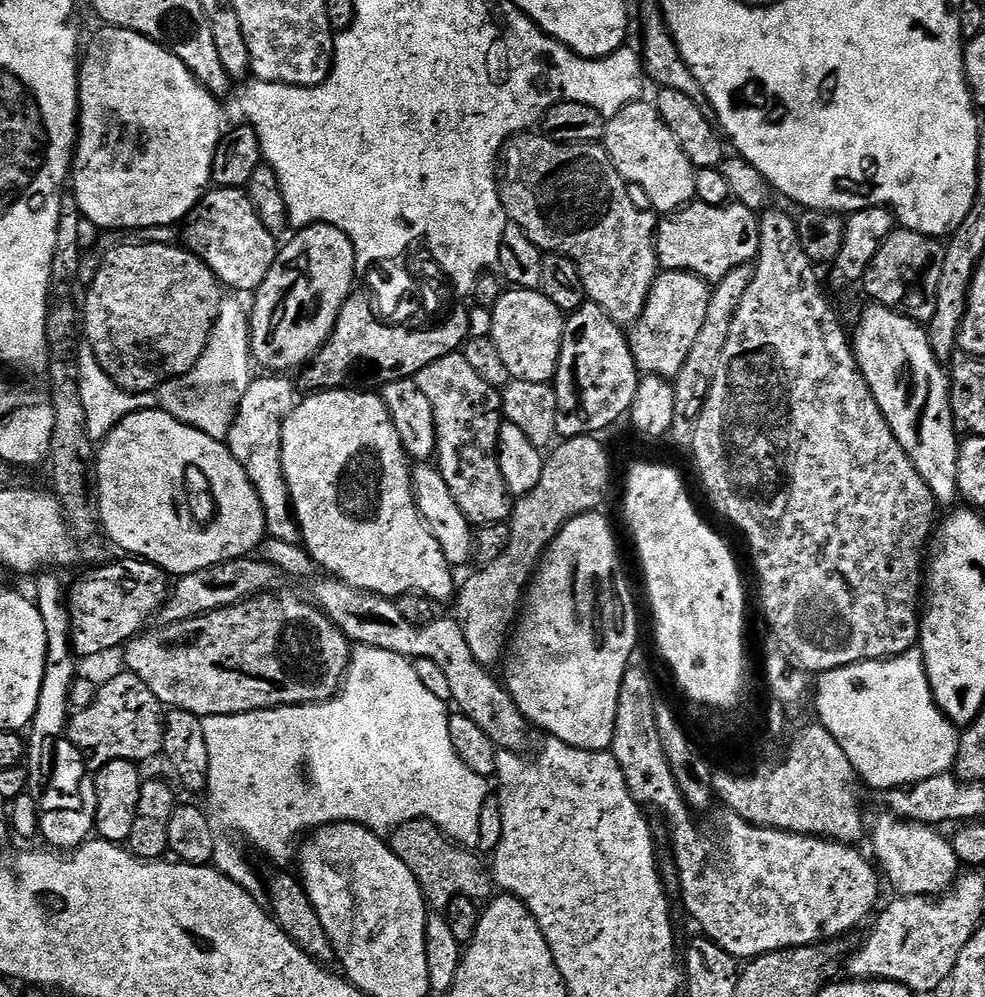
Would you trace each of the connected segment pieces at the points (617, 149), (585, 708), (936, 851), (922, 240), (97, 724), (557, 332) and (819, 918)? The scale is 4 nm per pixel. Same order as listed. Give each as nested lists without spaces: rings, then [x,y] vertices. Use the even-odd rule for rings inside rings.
[[[637,102],[626,106],[621,112],[607,121],[602,147],[616,165],[618,174],[629,185],[641,188],[648,196],[657,196],[660,201],[654,205],[655,211],[660,214],[675,212],[681,205],[693,203],[696,197],[697,169],[690,161],[681,159],[680,163],[680,200],[676,196],[668,196],[676,188],[672,179],[676,176],[676,160],[678,149],[674,134],[662,122],[651,103]]]
[[[599,511],[587,512],[578,518],[574,518],[563,528],[554,539],[552,545],[545,550],[538,561],[538,567],[530,581],[530,587],[526,592],[526,603],[518,616],[518,623],[514,628],[514,635],[506,648],[508,665],[504,668],[503,679],[512,701],[518,706],[518,710],[524,715],[529,725],[541,728],[551,739],[561,740],[575,748],[581,748],[587,752],[607,752],[611,749],[614,738],[614,722],[618,710],[618,690],[622,690],[622,678],[626,670],[633,663],[632,651],[636,648],[636,639],[640,636],[640,628],[636,625],[636,608],[632,605],[632,596],[628,593],[628,584],[620,580],[616,584],[616,575],[620,572],[620,552],[616,549],[616,536],[608,525],[608,520],[600,516]]]
[[[891,814],[880,816],[876,820],[876,825],[871,825],[870,840],[872,836],[871,855],[878,861],[879,871],[883,879],[892,883],[892,888],[896,891],[897,897],[901,896],[934,896],[937,897],[948,891],[955,882],[956,877],[962,871],[962,865],[952,849],[952,841],[947,835],[943,836],[943,831],[927,824],[913,824],[911,822],[901,822]]]
[[[897,227],[890,234],[890,238],[882,242],[878,254],[874,254],[874,262],[870,262],[864,275],[862,289],[864,288],[871,303],[881,304],[886,310],[894,310],[918,324],[927,325],[928,320],[934,318],[934,306],[938,298],[938,278],[942,278],[943,265],[944,248],[939,239],[923,236],[909,228]]]
[[[121,670],[113,680],[99,685],[97,696],[90,706],[71,713],[66,740],[96,770],[115,760],[141,762],[140,760],[152,760],[155,756],[157,759],[164,751],[165,715],[165,705],[152,693],[150,686],[146,686],[146,682],[142,682],[142,678],[134,673]]]
[[[514,287],[502,292],[491,311],[493,326],[490,337],[511,379],[543,384],[555,381],[565,313],[560,312],[558,306],[554,306],[554,302],[550,302],[543,292],[534,288]]]
[[[729,815],[727,819],[724,848],[728,851],[728,868],[716,868],[712,861],[712,851],[716,848],[712,838],[700,843],[700,917],[695,923],[705,937],[737,961],[747,962],[787,948],[804,948],[807,944],[844,938],[840,936],[877,911],[882,876],[873,861],[859,852],[859,847],[777,828],[757,828],[740,816]]]

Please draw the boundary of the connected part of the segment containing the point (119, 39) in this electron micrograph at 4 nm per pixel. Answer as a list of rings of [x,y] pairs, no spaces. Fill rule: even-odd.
[[[105,27],[100,31],[104,32],[97,34],[96,41],[88,48],[88,57],[85,60],[83,57],[78,68],[78,139],[74,149],[74,163],[70,169],[70,188],[80,207],[80,215],[87,223],[89,220],[90,223],[97,224],[100,228],[139,230],[146,227],[179,225],[181,221],[192,215],[202,199],[202,193],[209,187],[214,154],[218,150],[222,135],[222,129],[220,129],[221,101],[208,93],[196,81],[194,74],[190,74],[190,70],[186,70],[186,66],[178,62],[178,58],[174,58],[174,54],[150,42],[150,38],[137,32],[131,32],[129,28]]]

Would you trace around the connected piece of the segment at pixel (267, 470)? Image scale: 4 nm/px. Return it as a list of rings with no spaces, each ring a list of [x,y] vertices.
[[[284,374],[260,375],[264,376],[257,375],[252,378],[249,388],[242,395],[241,404],[230,426],[226,443],[234,454],[234,458],[238,458],[242,470],[246,470],[262,502],[268,527],[267,535],[274,539],[281,539],[282,542],[295,544],[300,540],[300,528],[296,525],[295,516],[292,515],[292,499],[282,470],[282,428],[286,418],[296,409],[297,385],[295,383],[292,385],[288,381],[289,377]]]

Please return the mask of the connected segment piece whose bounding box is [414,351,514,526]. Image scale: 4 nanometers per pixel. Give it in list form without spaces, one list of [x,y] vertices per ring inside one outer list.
[[[459,351],[431,362],[414,379],[434,412],[437,430],[434,464],[445,479],[458,509],[472,526],[505,523],[512,515],[514,500],[499,469],[501,393],[490,386]]]

